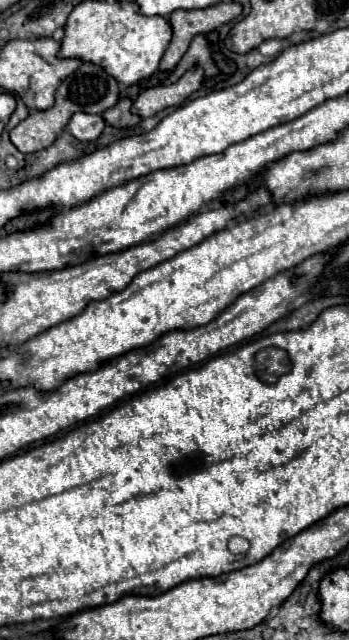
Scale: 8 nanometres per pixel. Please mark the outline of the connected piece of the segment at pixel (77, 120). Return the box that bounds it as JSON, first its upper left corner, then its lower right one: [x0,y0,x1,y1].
[67,112,105,142]

